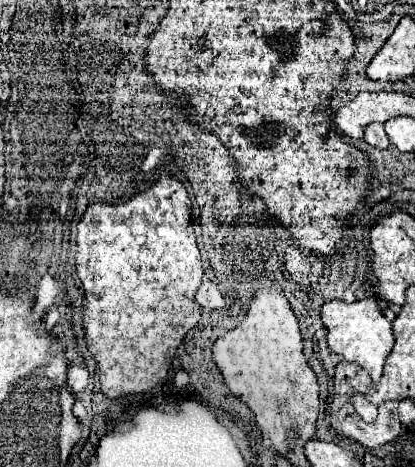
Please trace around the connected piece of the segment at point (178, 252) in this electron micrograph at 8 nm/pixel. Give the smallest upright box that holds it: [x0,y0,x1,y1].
[75,173,203,397]

